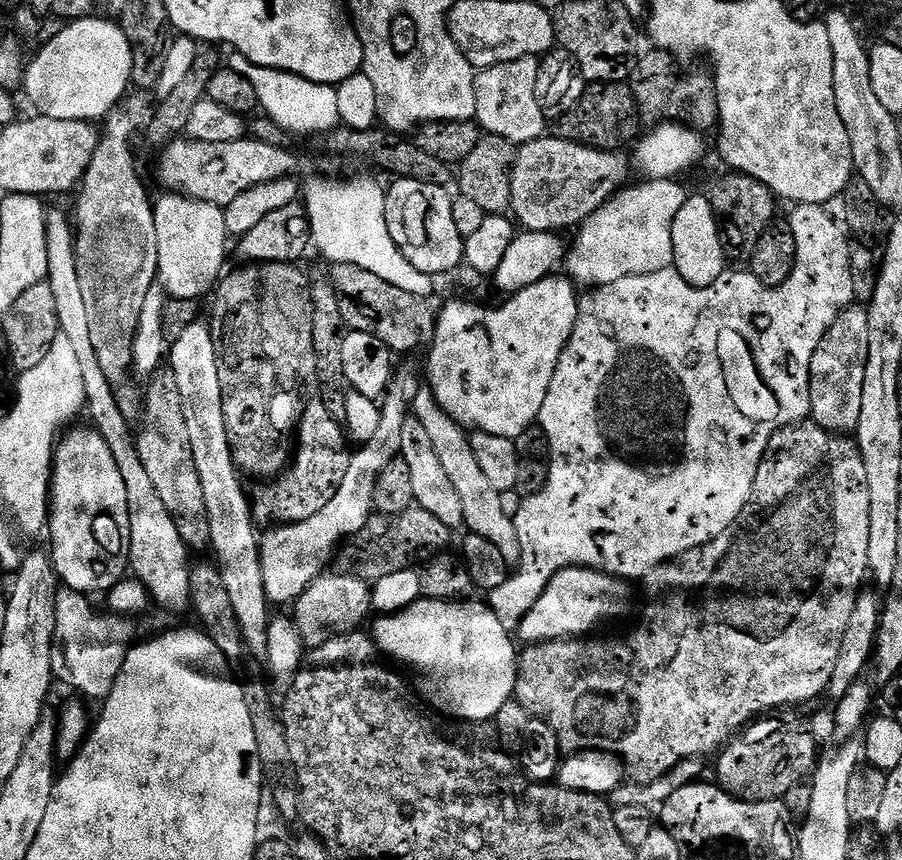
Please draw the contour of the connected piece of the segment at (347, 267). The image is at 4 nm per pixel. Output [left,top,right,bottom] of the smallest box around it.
[330,264,437,353]

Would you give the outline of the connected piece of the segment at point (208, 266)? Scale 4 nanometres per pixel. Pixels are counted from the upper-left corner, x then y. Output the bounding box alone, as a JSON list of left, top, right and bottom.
[154,194,230,301]

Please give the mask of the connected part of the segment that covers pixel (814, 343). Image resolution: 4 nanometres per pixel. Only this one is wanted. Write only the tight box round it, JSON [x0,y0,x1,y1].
[486,204,856,634]

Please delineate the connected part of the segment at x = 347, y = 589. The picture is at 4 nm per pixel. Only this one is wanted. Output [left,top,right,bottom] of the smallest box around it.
[294,572,373,649]

